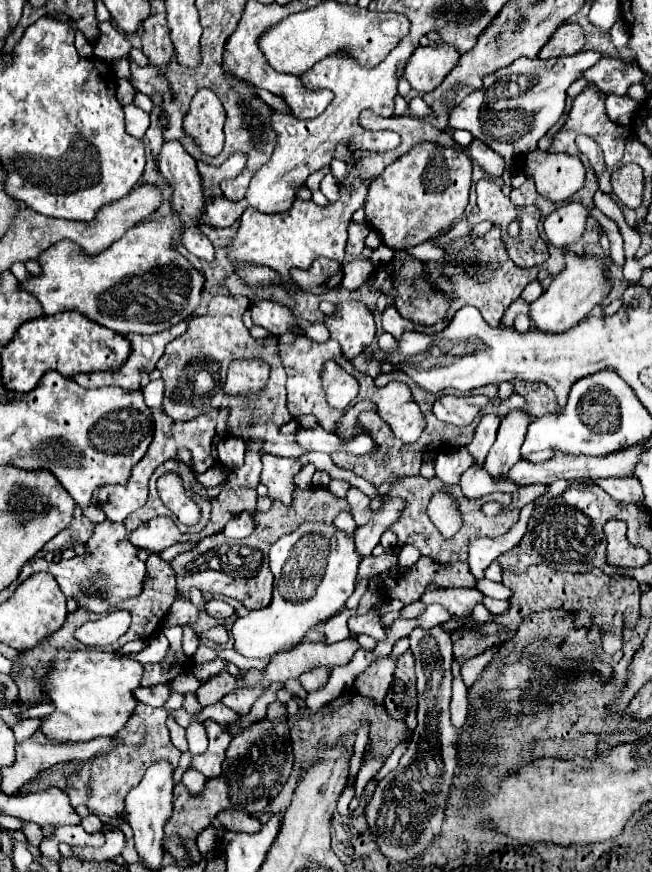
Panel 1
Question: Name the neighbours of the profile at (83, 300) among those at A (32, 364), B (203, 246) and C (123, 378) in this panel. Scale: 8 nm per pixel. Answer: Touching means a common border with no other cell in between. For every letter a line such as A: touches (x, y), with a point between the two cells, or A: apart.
A: touches (85, 317)
B: touches (180, 232)
C: touches (154, 333)

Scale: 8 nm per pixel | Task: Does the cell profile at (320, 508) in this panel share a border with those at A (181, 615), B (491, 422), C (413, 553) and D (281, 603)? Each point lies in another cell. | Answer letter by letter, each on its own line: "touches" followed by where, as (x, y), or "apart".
A: touches (183, 596)
B: apart
C: apart
D: touches (267, 557)

